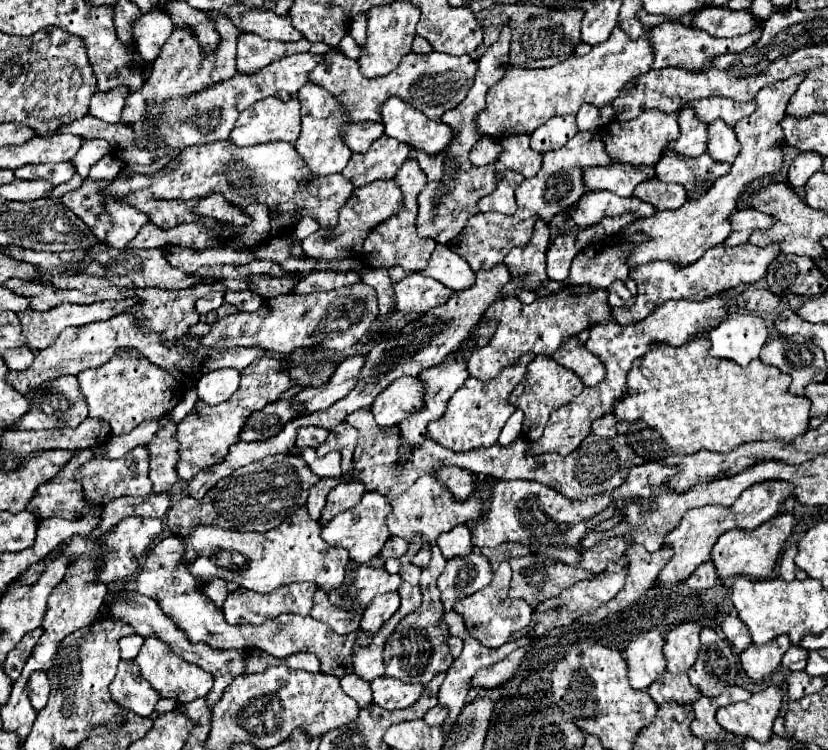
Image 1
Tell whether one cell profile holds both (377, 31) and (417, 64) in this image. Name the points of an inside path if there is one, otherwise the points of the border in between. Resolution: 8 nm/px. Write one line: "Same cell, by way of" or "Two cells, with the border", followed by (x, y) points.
Two cells, with the border (357, 60), (359, 70), (366, 77), (383, 77), (384, 75), (389, 75), (398, 67), (404, 55), (412, 52)

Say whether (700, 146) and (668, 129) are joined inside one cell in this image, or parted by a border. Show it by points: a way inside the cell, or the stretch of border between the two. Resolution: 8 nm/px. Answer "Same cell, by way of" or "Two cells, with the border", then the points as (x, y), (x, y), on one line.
Two cells, with the border (665, 151), (665, 146), (668, 146), (668, 143), (680, 137), (680, 125), (677, 122), (679, 111)

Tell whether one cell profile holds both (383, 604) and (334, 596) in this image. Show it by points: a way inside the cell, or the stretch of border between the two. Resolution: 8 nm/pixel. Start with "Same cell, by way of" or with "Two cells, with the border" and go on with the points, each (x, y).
Two cells, with the border (361, 616), (364, 614), (364, 611), (366, 611), (366, 609), (369, 607), (369, 604), (378, 595), (383, 595), (384, 593), (389, 592), (397, 592)

